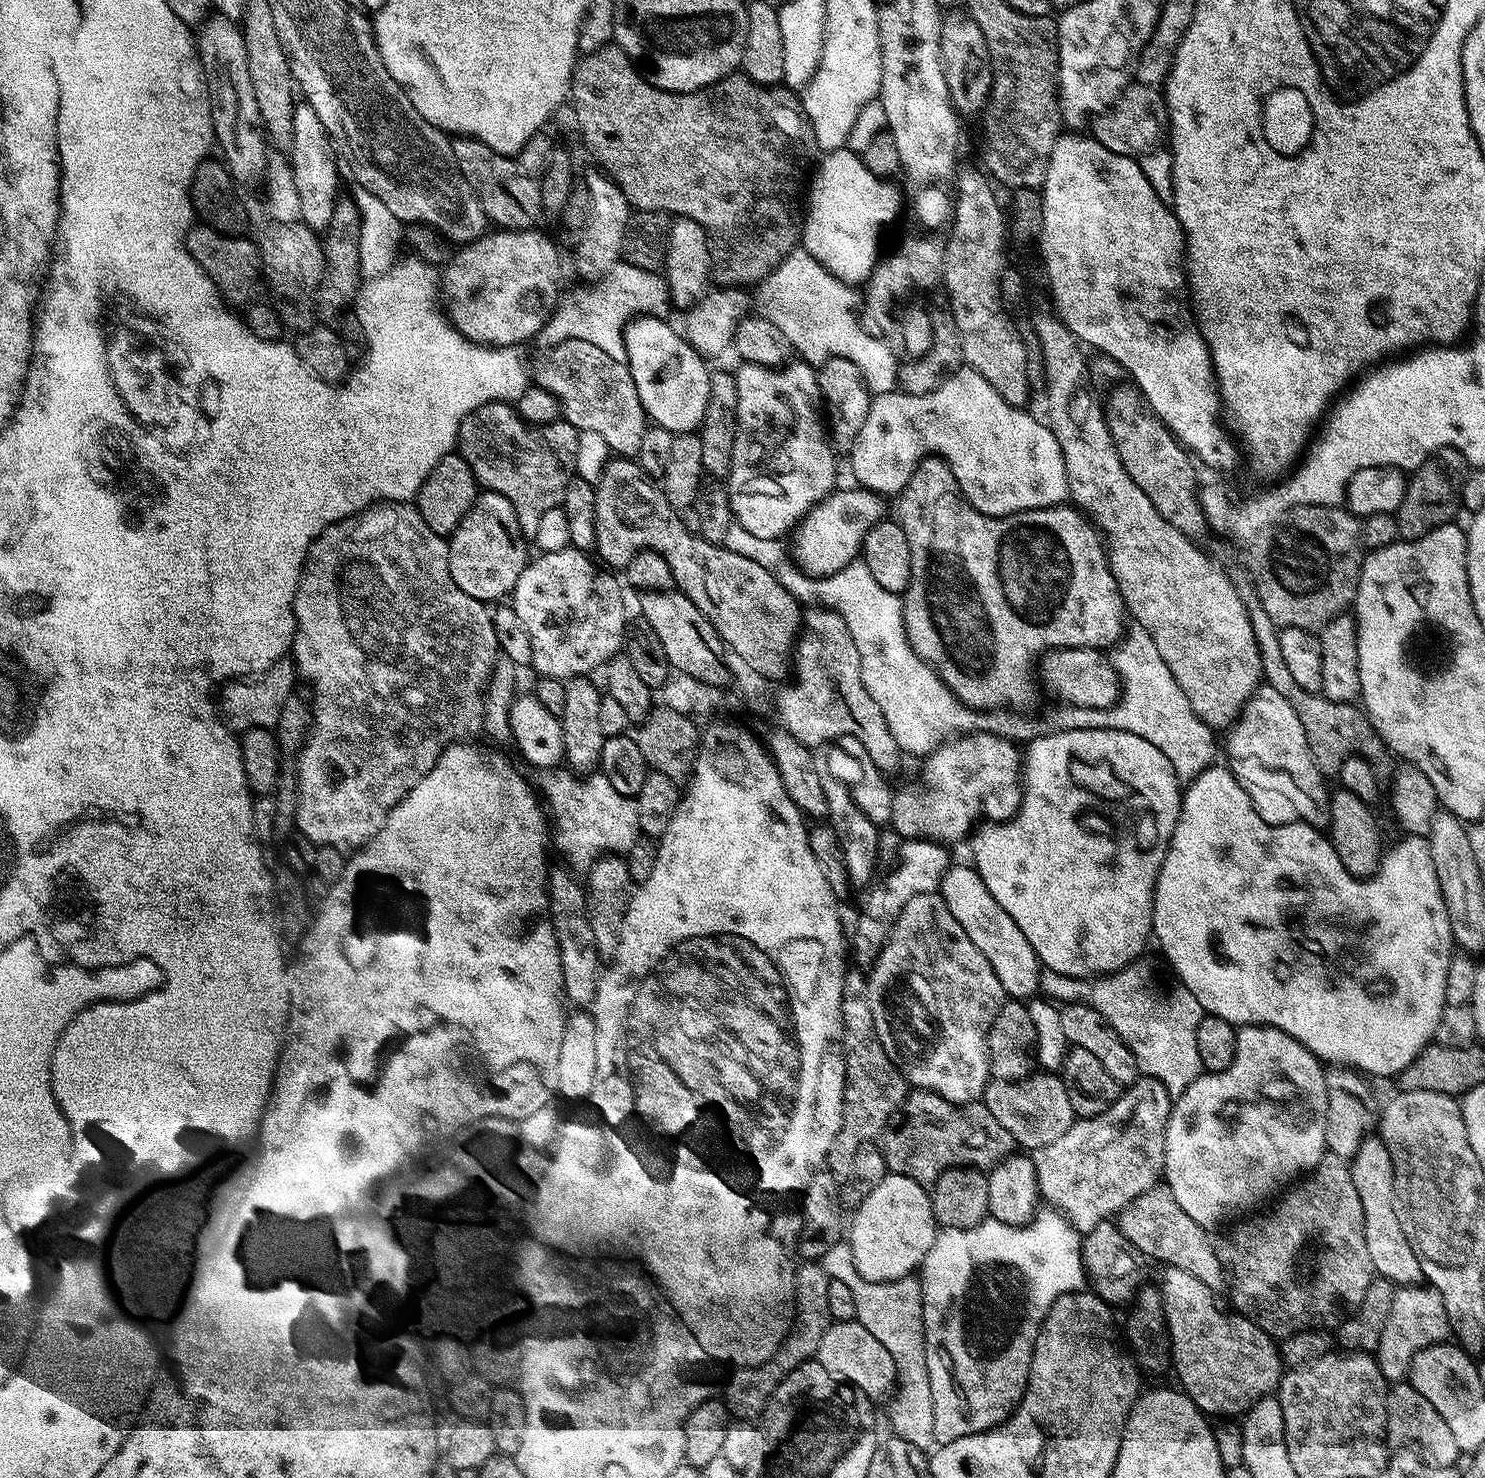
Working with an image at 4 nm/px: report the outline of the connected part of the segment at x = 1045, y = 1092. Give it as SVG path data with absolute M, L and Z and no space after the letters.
M1025 1076L1023 1080L989 1079L984 1087L982 1102L1011 1134L1013 1141L1024 1150L1039 1150L1050 1142L1062 1138L1074 1123L1074 1109L1063 1079L1056 1076Z

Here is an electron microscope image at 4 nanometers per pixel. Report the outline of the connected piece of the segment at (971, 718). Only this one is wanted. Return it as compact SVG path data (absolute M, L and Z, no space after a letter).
M733 522L729 526L729 530L726 531L725 540L723 542L723 547L729 548L734 554L742 554L742 558L750 558L754 562L758 562L758 566L762 566L767 572L772 572L776 575L776 581L780 583L781 589L786 593L789 592L792 596L797 596L798 599L804 603L804 606L820 605L826 608L831 608L839 612L840 616L846 622L848 627L848 633L850 638L854 638L854 646L858 646L858 658L862 662L862 682L866 686L866 690L870 690L870 698L874 698L874 702L878 702L879 708L882 710L882 718L886 718L886 726L890 726L890 734L894 734L894 742L898 747L900 747L901 753L905 757L908 756L920 756L919 758L926 758L927 756L939 748L941 744L945 743L949 738L955 737L957 734L971 734L973 732L988 732L991 736L1003 736L1006 740L1011 740L1013 742L1027 742L1033 740L1035 736L1047 736L1050 732L1065 732L1066 730L1086 730L1087 728L1105 728L1106 730L1126 730L1130 734L1138 734L1138 738L1146 738L1146 742L1150 742L1150 746L1156 746L1158 750L1172 763L1172 768L1176 772L1177 777L1181 781L1190 782L1199 772L1204 771L1205 768L1209 767L1213 763L1212 755L1216 752L1216 740L1214 737L1213 729L1209 728L1208 725L1204 724L1198 714L1194 714L1194 710L1190 706L1190 702L1186 702L1186 694L1182 694L1182 686L1178 686L1178 682L1174 682L1174 674L1170 674L1170 666L1166 666L1166 662L1162 662L1162 654L1158 654L1158 646L1154 646L1154 638L1150 638L1150 634L1146 634L1146 630L1142 625L1138 623L1133 623L1131 627L1125 631L1124 635L1120 637L1118 643L1111 649L1110 661L1112 663L1112 668L1116 671L1117 678L1120 679L1120 698L1115 704L1110 708L1076 708L1073 704L1064 704L1063 706L1056 706L1052 713L1049 714L1045 720L1012 720L1013 713L1008 710L973 710L966 707L965 704L960 703L956 699L956 695L951 692L945 684L942 683L939 676L936 674L936 669L932 667L931 664L924 663L920 660L916 654L914 654L912 647L910 646L908 639L904 634L904 602L903 599L897 593L891 592L890 590L882 590L882 586L878 586L877 580L874 579L874 574L870 574L870 570L862 562L853 562L846 565L842 570L838 570L834 574L825 576L823 578L817 578L814 576L808 576L806 573L800 571L796 567L789 549L786 547L785 541L783 539L777 538L771 540L765 536L755 536L750 534L750 530L746 530L741 524Z

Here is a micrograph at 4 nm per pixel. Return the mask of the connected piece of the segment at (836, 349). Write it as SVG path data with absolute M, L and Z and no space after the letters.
M803 248L791 251L778 269L765 280L764 284L765 287L768 286L774 299L780 299L782 318L779 316L778 323L781 328L785 329L785 339L790 341L794 350L795 348L798 350L797 355L805 363L819 368L831 356L844 357L858 366L860 373L863 374L865 384L870 387L873 395L895 391L898 384L898 362L894 360L892 352L894 350L884 340L874 338L860 327L857 320L860 298L855 287L837 279Z

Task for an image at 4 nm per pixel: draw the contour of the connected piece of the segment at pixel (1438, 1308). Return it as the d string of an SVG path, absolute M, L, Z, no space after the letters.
M1431 1286L1398 1288L1393 1293L1391 1317L1377 1340L1374 1357L1380 1365L1381 1374L1388 1382L1403 1381L1412 1366L1412 1359L1422 1349L1434 1344L1447 1343L1452 1337L1452 1327L1446 1316L1442 1298Z

